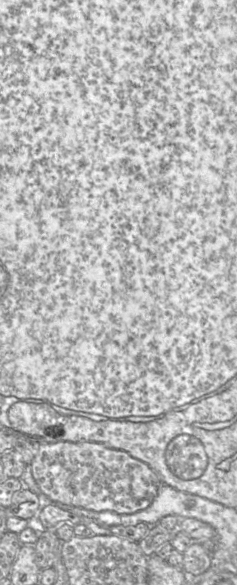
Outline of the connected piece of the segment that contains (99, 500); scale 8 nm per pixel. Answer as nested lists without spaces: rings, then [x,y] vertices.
[[[61,441],[37,445],[36,454],[30,465],[37,485],[51,502],[96,512],[133,514],[144,510],[154,501],[162,485],[158,474],[142,460],[124,450],[96,442]]]

